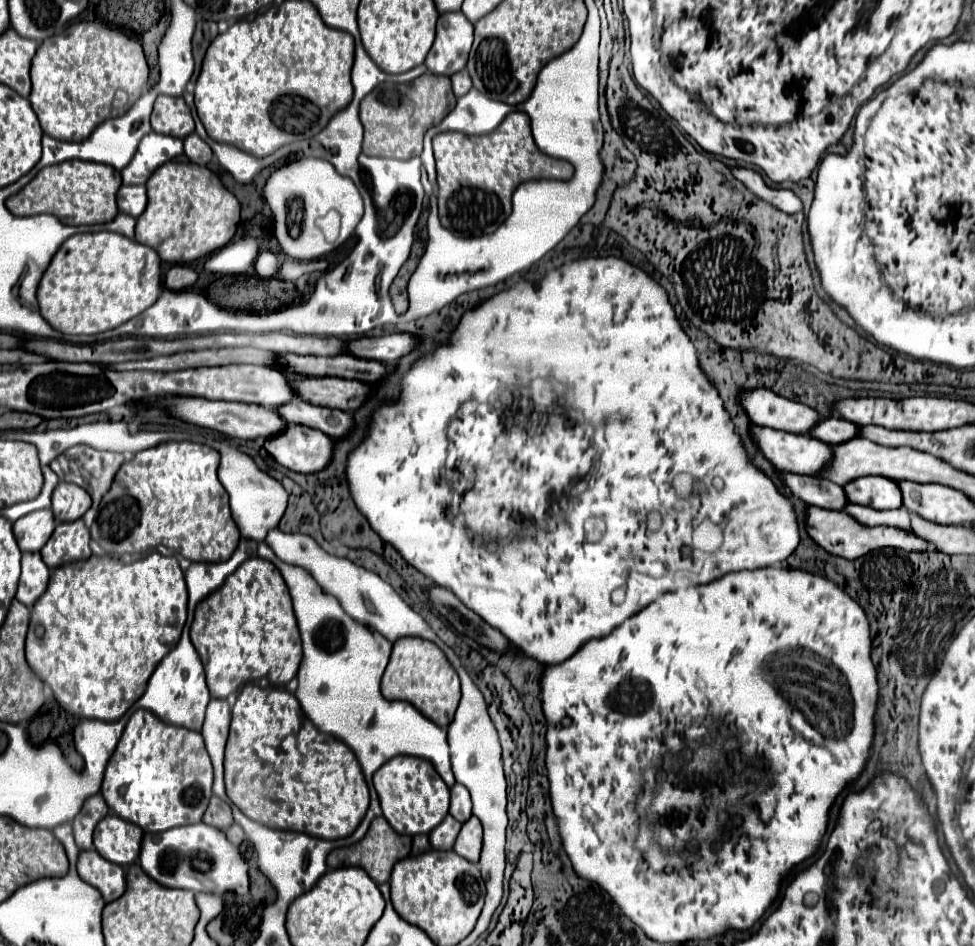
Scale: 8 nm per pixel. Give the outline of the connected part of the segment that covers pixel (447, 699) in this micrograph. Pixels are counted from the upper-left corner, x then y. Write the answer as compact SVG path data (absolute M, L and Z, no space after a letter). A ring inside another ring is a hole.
M401 637L393 643L389 665L383 673L381 693L385 699L401 699L415 705L427 719L447 727L455 715L461 699L459 675L445 657L445 653L431 641L421 637Z

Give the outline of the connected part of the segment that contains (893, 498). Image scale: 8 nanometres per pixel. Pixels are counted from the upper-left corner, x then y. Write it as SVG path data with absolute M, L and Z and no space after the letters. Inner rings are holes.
M859 477L843 485L849 503L873 507L873 509L897 509L901 507L899 487L895 481L883 477Z

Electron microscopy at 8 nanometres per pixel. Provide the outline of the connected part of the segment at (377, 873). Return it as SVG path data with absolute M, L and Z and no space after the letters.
M375 817L367 835L353 847L341 851L339 867L357 865L379 883L389 881L393 865L411 851L411 837L403 837L387 823L385 817Z

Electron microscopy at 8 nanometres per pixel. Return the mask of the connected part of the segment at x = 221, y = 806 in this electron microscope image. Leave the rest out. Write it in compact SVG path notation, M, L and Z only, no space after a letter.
M213 797L205 815L203 815L203 823L217 827L217 829L227 829L233 823L233 815L231 815L231 807L229 803L221 801L219 797Z

